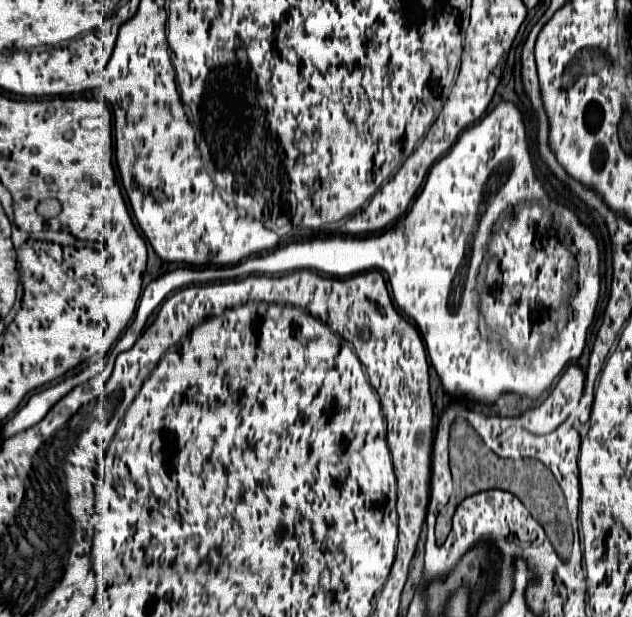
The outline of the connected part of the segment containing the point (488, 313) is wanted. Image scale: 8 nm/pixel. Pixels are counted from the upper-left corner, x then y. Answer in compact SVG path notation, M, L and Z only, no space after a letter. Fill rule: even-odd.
M502 101L502 103L498 103L498 105L496 105L496 107L494 107L494 109L492 109L492 111L490 111L490 113L486 113L486 115L484 115L484 117L482 117L482 119L480 119L480 121L476 121L476 123L472 123L472 125L470 125L470 127L468 127L468 129L466 129L466 131L464 131L464 133L462 133L462 135L460 135L460 137L458 137L458 141L456 141L456 143L454 143L454 147L452 147L452 149L450 149L450 151L448 151L448 153L446 153L446 155L444 155L444 157L442 157L442 159L438 159L438 161L436 161L436 163L434 163L434 167L432 167L432 169L430 169L430 173L428 173L428 177L426 177L426 183L424 183L424 187L422 187L422 191L420 191L420 195L418 195L418 199L416 199L416 201L414 201L414 205L412 205L412 209L410 209L410 211L408 211L408 213L406 213L406 215L404 215L404 217L402 217L402 219L398 219L398 221L396 221L396 223L394 223L394 225L392 225L392 227L388 227L388 229L386 229L386 231L382 231L382 233L380 233L380 235L368 235L368 237L328 237L328 239L314 239L314 241L304 241L304 243L290 243L290 245L286 245L286 247L280 247L280 249L274 249L274 251L270 251L270 253L266 253L266 255L256 255L256 257L250 257L250 259L246 259L246 261L242 261L242 263L236 263L236 265L230 265L230 267L206 267L206 269L196 269L196 267L182 267L182 269L174 269L174 271L170 271L170 273L166 273L166 275L162 275L162 277L158 277L158 279L154 279L154 281L152 281L152 283L148 283L148 287L146 287L146 289L144 289L144 293L142 293L142 297L140 297L140 303L138 303L138 309L136 309L136 313L134 313L134 319L132 319L132 323L130 323L130 325L128 325L128 329L126 329L126 331L124 331L124 333L122 333L122 337L120 337L120 339L118 339L118 343L116 343L116 347L114 347L114 355L118 355L118 353L122 353L122 351L128 351L128 349L130 349L130 347L132 347L132 345L134 345L134 343L136 343L136 339L138 339L138 335L140 335L140 333L142 333L142 329L144 329L144 325L146 325L146 321L148 321L148 317L150 317L150 315L152 315L152 313L154 313L154 309L156 309L156 307L158 307L158 305L160 305L160 303L162 303L162 301L164 301L164 299L166 299L166 297L168 297L168 295L170 295L170 293L172 293L172 291L176 291L176 289L182 289L182 287L186 287L186 285L194 285L194 283L208 283L208 281L222 281L222 279L236 279L236 277L246 277L246 275L252 275L252 273L262 273L262 275L280 275L280 273L288 273L288 271L296 271L296 269L312 269L312 271L318 271L318 273L326 273L326 275L332 275L332 277L348 277L348 275L356 275L356 273L362 273L362 271L370 271L370 269L378 269L378 271L386 271L386 273L388 273L388 279L389 279L389 282L390 282L390 285L391 285L391 287L392 287L392 292L393 292L393 300L394 300L394 301L396 301L396 305L398 305L398 309L400 309L400 311L402 311L402 313L404 313L404 315L408 315L408 317L410 317L410 319L412 319L412 321L414 321L414 323L416 323L416 327L418 327L418 331L420 331L420 335L422 335L422 341L424 341L424 345L426 345L426 351L428 351L428 357L430 357L430 361L432 361L432 365L434 365L434 369L436 369L436 373L438 373L438 377L440 377L440 381L442 381L442 387L444 387L444 391L446 391L446 393L448 393L448 395L450 395L450 397L452 397L452 399L472 399L472 401L476 401L476 403L482 403L482 405L494 405L494 403L496 403L496 401L498 401L498 397L500 397L500 395L504 395L504 393L518 393L518 395L520 395L520 397L528 397L528 399L534 399L534 401L536 401L536 399L540 399L540 397L542 397L542 393L544 393L544 391L550 391L550 389L552 389L552 385L554 385L554 381L556 381L556 379L558 379L558 377L560 377L560 373L562 373L562 371L564 371L564 369L566 369L566 365L568 365L568 363L572 363L572 361L576 361L576 359L580 359L580 357L582 357L582 353L584 353L584 347L586 347L586 335L588 335L588 329L590 329L590 325L592 325L592 323L594 323L594 313L596 313L596 307L598 307L598 297L600 297L600 249L599 249L599 244L598 244L598 239L597 239L597 237L596 237L596 235L595 235L595 234L594 234L594 232L592 232L592 231L591 231L591 230L590 230L590 229L589 229L589 228L588 228L588 227L585 227L585 226L584 226L584 225L583 225L583 224L582 224L582 223L581 223L581 222L580 222L580 221L579 221L579 219L578 219L578 218L577 218L577 216L576 216L576 214L575 214L575 212L574 212L574 211L573 211L573 210L571 210L571 209L569 209L569 208L568 208L568 207L564 207L564 206L563 206L563 205L560 205L560 204L556 204L556 203L555 203L555 202L553 202L553 201L550 201L550 199L548 199L548 197L546 197L546 194L548 194L548 193L547 193L547 191L546 191L546 190L545 190L545 189L544 189L544 187L543 187L543 182L542 182L542 181L541 181L541 180L540 180L540 179L539 179L539 178L538 178L538 177L537 177L537 176L536 176L536 174L535 174L535 170L534 170L534 163L532 163L532 155L530 155L530 151L528 151L528 149L530 149L530 147L528 147L528 139L526 139L526 125L524 125L524 117L522 117L522 111L520 111L520 109L518 109L518 107L516 107L516 105L514 105L514 103L510 103L510 101ZM484 259L486 259L486 269L484 269L484 275L486 275L486 277L488 277L488 279L494 279L494 285L492 285L492 289L490 289L490 283L486 283L486 289L484 289L484 291L482 291L482 293L478 293L478 295L474 295L474 275L478 275L478 269L480 269L480 265L482 265L482 263L484 263ZM568 299L570 299L570 307L572 307L572 317L570 317L570 319L568 319L568 323L566 323L566 325L558 325L558 321L560 321L560 317L558 317L558 313L552 313L552 311L562 311L562 307L564 307L564 305L568 305ZM478 313L480 313L480 315L482 315L482 317L484 317L484 323L486 323L486 327L488 327L488 329L490 329L490 331L498 331L498 329L504 329L504 333L502 333L502 335L504 335L504 339L502 339L502 341L504 341L504 343L506 343L506 345L508 345L508 347L506 347L506 345L502 345L502 343L498 343L498 341L496 341L496 337L492 337L492 335L490 335L490 339L494 339L494 341L486 341L486 339L482 339L482 335L480 335L480 331L478 331L478 319L480 319L480 315L478 315ZM520 357L526 357L526 359L528 359L528 361L530 361L530 359L534 359L534 367L526 367L526 359L520 359Z

